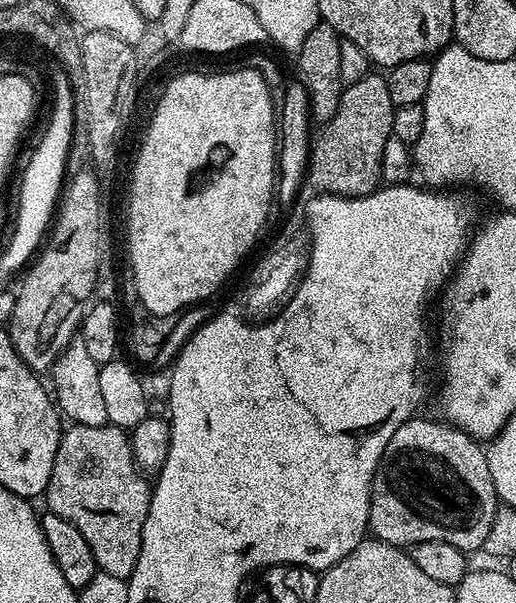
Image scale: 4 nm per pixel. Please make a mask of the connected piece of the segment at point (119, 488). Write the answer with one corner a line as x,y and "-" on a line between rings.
71,425
68,428
59,437
53,473
45,492
46,510
57,517
65,517
69,525
81,529
81,537
89,541
99,571
109,573
109,577
128,580
133,569
137,569
152,484
136,465
131,440
124,428
110,425

